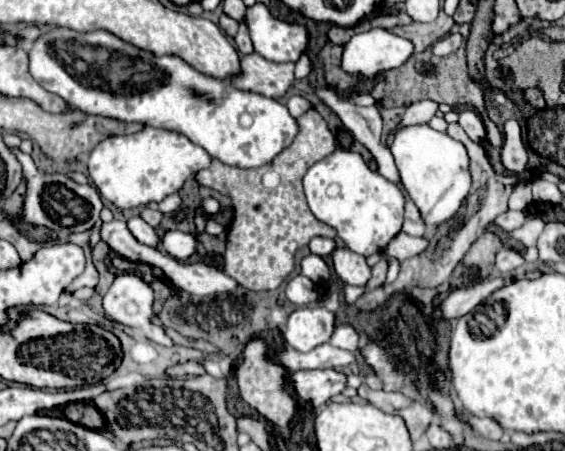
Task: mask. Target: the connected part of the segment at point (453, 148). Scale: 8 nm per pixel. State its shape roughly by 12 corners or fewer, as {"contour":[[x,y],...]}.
{"contour":[[423,123],[391,153],[425,227],[453,219],[471,189],[465,145]]}

